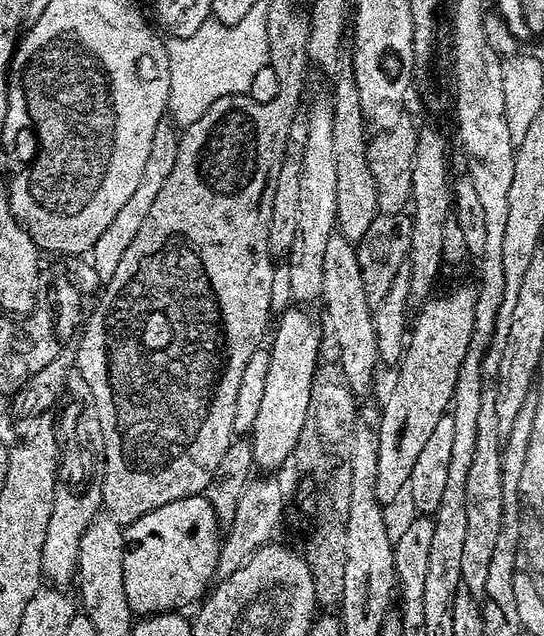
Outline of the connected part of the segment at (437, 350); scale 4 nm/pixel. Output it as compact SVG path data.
M472 287L453 288L450 292L434 295L426 304L421 305L411 324L408 333L407 347L404 356L396 369L397 381L381 408L381 421L375 424L377 433L377 457L379 458L379 475L375 477L375 494L382 506L395 498L395 494L408 485L411 470L419 458L427 438L435 430L441 416L450 411L455 394L455 382L459 378L459 366L463 366L463 358L467 358L467 350L471 346L471 334L475 326L475 304L477 293Z

